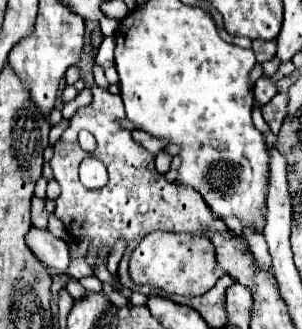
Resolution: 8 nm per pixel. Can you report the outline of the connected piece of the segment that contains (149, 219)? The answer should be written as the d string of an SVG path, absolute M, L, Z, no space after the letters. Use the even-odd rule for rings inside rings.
M96 84L92 86L92 94L94 94L92 104L76 110L76 114L70 120L70 126L64 130L60 140L54 144L54 156L50 160L50 166L54 170L54 180L62 188L62 194L56 198L54 216L64 222L66 232L72 238L88 242L88 252L86 252L84 260L92 268L96 268L96 262L104 248L110 254L114 250L114 244L120 238L124 238L126 250L118 264L120 284L130 290L138 290L144 296L162 296L162 298L182 304L182 296L170 296L158 288L144 288L144 286L132 284L128 278L128 260L130 260L132 250L140 244L140 240L146 234L150 234L154 230L178 232L178 230L182 230L182 222L204 222L202 216L212 216L212 212L196 190L166 182L164 176L156 172L152 154L132 140L130 130L120 128L120 124L116 120L124 118L124 106L122 106L122 98L118 94L110 94L108 90L98 88ZM80 128L90 130L98 142L96 150L90 154L78 146L76 136L78 136ZM86 156L98 158L108 168L110 182L106 186L102 186L98 190L80 186L78 166Z

